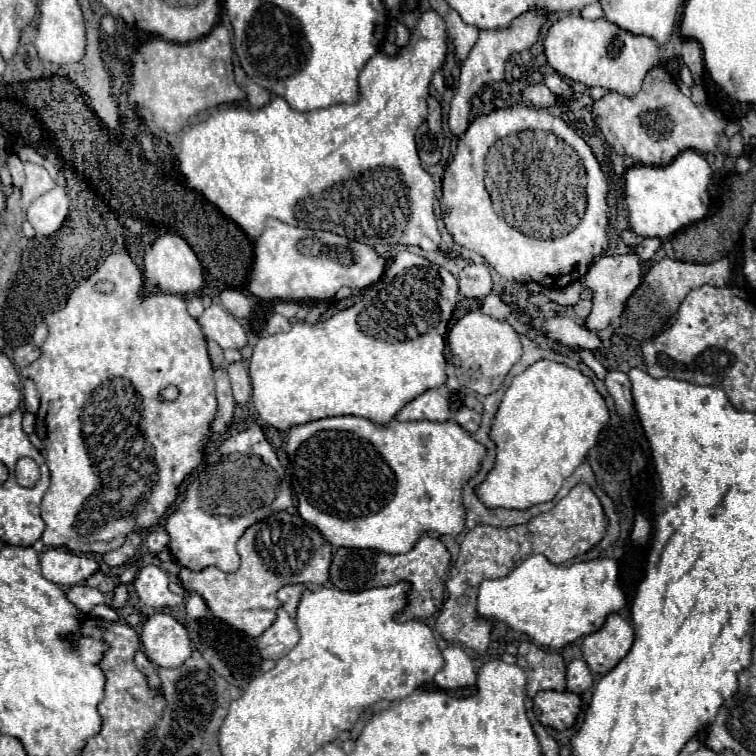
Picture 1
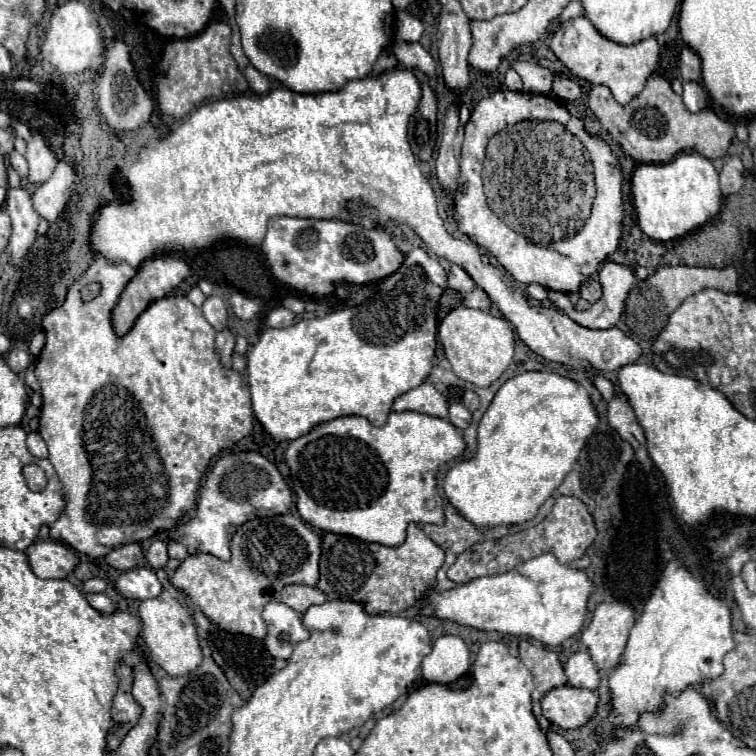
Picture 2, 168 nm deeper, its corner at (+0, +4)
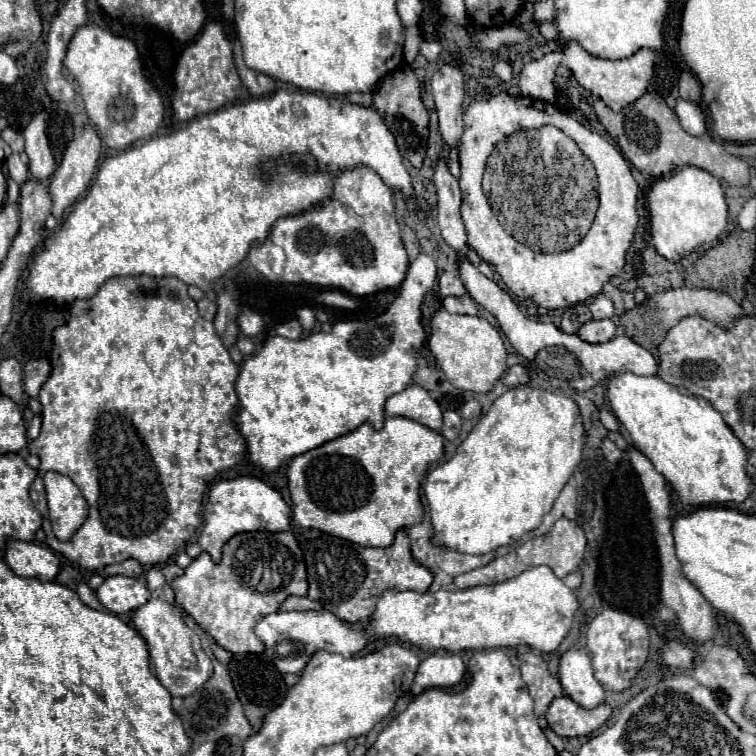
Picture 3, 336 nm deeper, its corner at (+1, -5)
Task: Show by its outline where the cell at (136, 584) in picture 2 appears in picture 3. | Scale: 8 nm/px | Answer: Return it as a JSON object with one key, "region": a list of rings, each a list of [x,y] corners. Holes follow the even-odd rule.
{"region":[[[123,575],[107,577],[95,595],[109,611],[117,615],[123,615],[141,607],[151,597],[145,581],[123,577]]]}

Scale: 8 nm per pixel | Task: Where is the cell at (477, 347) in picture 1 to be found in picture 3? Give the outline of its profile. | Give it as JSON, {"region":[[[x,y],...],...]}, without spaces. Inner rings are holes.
{"region":[[[439,309],[431,319],[431,333],[427,339],[437,365],[457,389],[473,393],[489,393],[499,377],[507,371],[507,349],[501,333],[483,317],[453,315]]]}

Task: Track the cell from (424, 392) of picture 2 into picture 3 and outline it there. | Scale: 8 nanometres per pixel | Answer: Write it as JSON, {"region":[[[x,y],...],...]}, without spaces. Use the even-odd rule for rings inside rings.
{"region":[[[409,385],[405,391],[389,397],[385,403],[385,413],[387,417],[401,415],[413,419],[435,431],[439,431],[443,425],[439,403],[429,395],[427,389],[419,385]]]}

